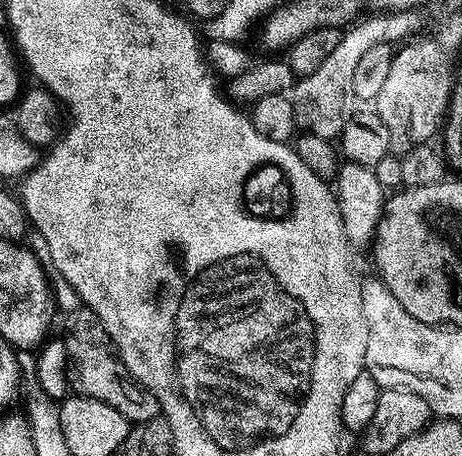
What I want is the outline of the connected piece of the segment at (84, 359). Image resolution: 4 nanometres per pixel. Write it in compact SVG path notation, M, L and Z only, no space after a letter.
M81 306L67 313L63 319L63 342L68 351L68 383L75 395L98 398L98 402L114 406L118 414L122 414L136 426L142 426L150 418L161 415L158 398L154 398L154 394L150 394L150 390L142 387L130 374L130 370L126 370L116 354L110 334L106 334L102 322L98 322L98 314Z

